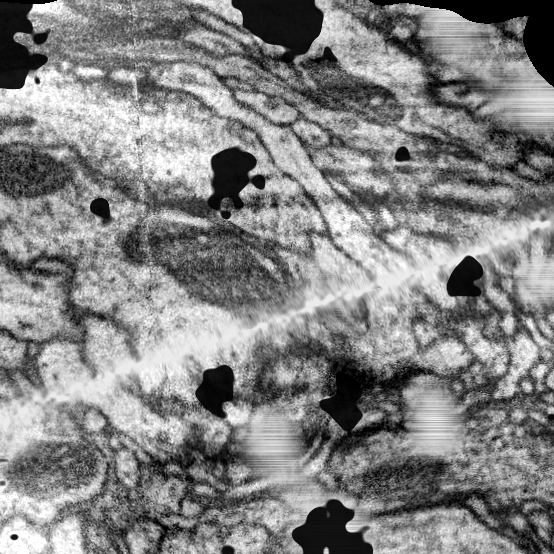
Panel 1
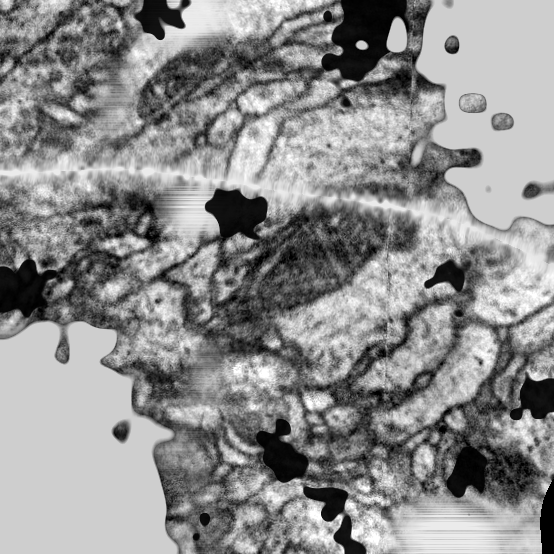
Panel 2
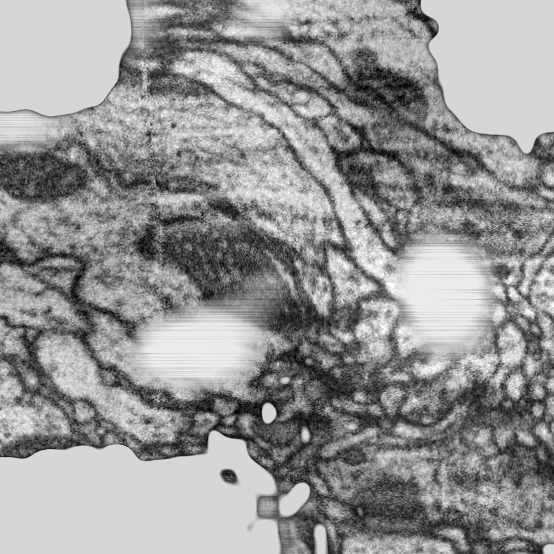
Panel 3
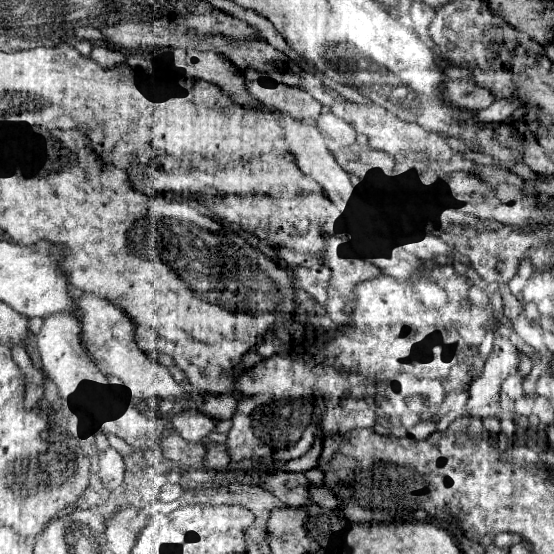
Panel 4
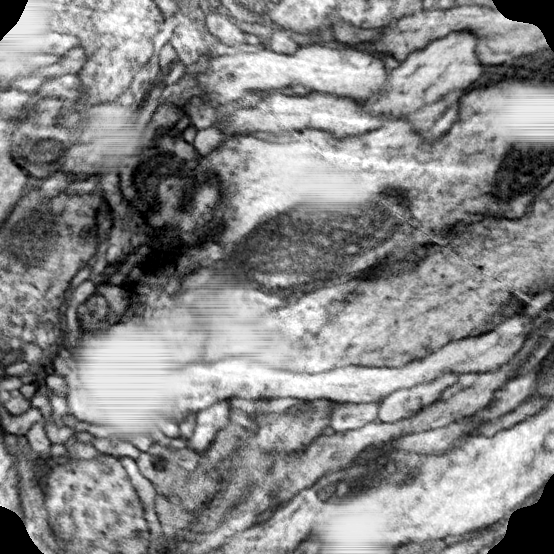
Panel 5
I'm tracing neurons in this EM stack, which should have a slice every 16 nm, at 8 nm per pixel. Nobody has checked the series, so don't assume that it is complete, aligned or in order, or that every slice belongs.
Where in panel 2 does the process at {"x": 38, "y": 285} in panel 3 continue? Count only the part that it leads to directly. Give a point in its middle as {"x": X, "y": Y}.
{"x": 504, "y": 291}

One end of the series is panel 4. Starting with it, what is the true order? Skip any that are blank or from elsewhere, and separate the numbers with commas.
4, 2, 1, 5, 3

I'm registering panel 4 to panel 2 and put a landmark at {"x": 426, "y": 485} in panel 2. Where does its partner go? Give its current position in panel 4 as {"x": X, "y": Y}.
{"x": 108, "y": 491}

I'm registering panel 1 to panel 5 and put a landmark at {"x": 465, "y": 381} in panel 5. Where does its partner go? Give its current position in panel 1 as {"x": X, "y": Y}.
{"x": 232, "y": 81}

